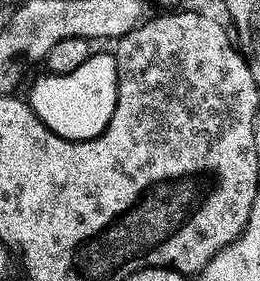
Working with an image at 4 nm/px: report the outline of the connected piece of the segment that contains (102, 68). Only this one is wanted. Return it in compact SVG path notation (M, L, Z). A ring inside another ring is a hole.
M96 51L77 70L60 76L42 74L31 88L31 109L41 118L49 130L66 140L91 140L100 136L111 121L115 103L119 97L119 79L114 55Z

